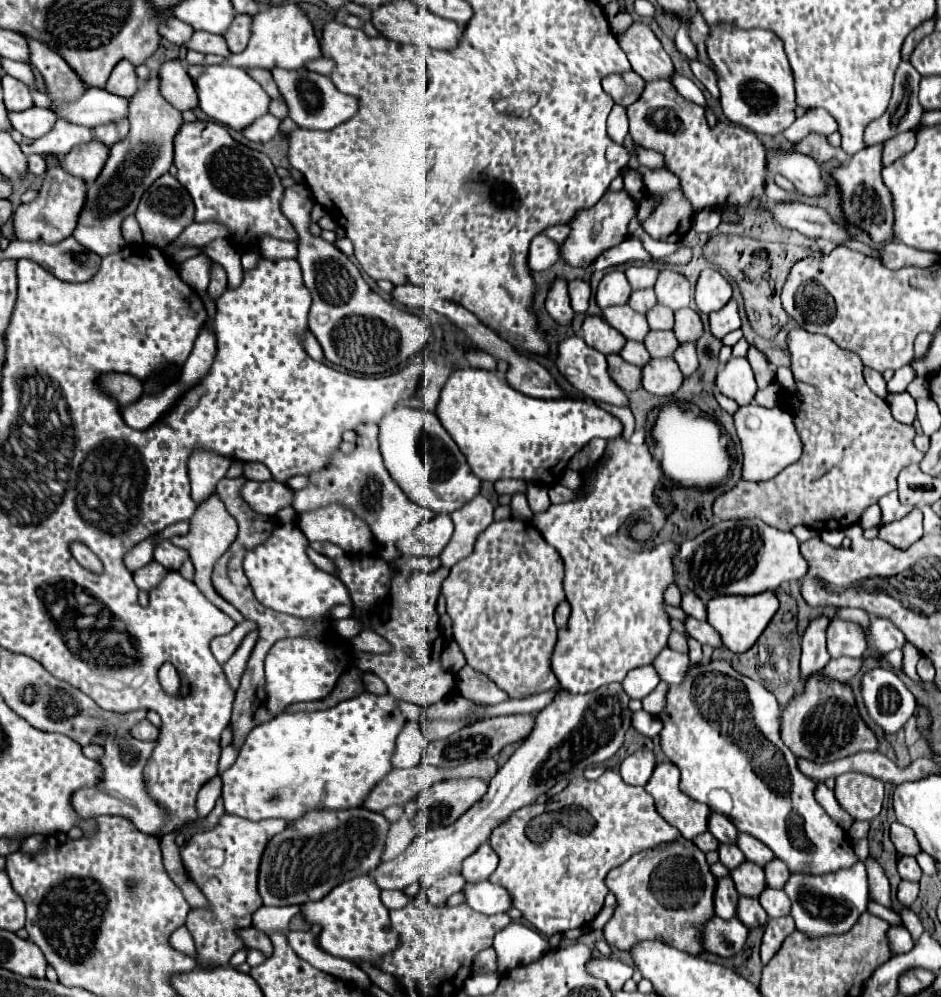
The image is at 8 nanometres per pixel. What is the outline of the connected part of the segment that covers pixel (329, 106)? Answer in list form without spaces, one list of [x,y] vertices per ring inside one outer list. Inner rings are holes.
[[[273,69],[273,77],[277,81],[277,87],[281,89],[281,95],[285,97],[285,103],[289,107],[289,117],[303,129],[333,129],[335,125],[347,121],[353,117],[357,109],[357,97],[345,95],[337,91],[333,81],[325,75],[313,73],[313,71],[285,71],[285,69]]]

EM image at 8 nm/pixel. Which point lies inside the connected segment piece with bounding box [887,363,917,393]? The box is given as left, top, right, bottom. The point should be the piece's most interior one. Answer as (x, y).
(904, 376)

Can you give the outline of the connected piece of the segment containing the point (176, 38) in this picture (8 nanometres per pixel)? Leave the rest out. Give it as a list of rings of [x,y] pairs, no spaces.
[[[171,17],[169,21],[165,21],[165,25],[161,25],[159,31],[161,31],[161,35],[167,41],[171,41],[175,45],[185,45],[193,37],[193,27],[185,25],[183,21],[179,21],[175,17]]]

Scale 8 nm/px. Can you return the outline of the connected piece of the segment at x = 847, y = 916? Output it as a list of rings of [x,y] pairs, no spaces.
[[[863,863],[817,877],[791,873],[791,879],[787,881],[783,891],[791,899],[791,917],[795,919],[797,929],[809,939],[847,933],[857,923],[857,919],[867,911],[869,901],[867,873]]]

